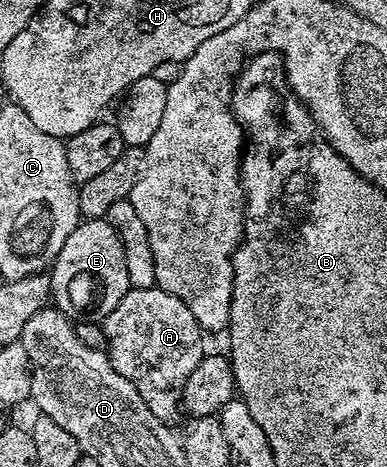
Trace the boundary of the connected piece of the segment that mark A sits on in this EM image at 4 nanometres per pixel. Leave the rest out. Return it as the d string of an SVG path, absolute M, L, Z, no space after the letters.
M157 285L137 290L129 288L122 296L122 300L118 300L114 312L110 312L102 319L102 327L106 353L108 359L112 361L112 366L122 376L126 376L126 380L130 380L134 388L138 388L142 400L150 408L157 423L164 424L176 413L181 413L180 391L184 388L185 379L202 357L202 349L200 350L202 331L198 320L194 320L194 312L186 308L181 298L161 290Z

